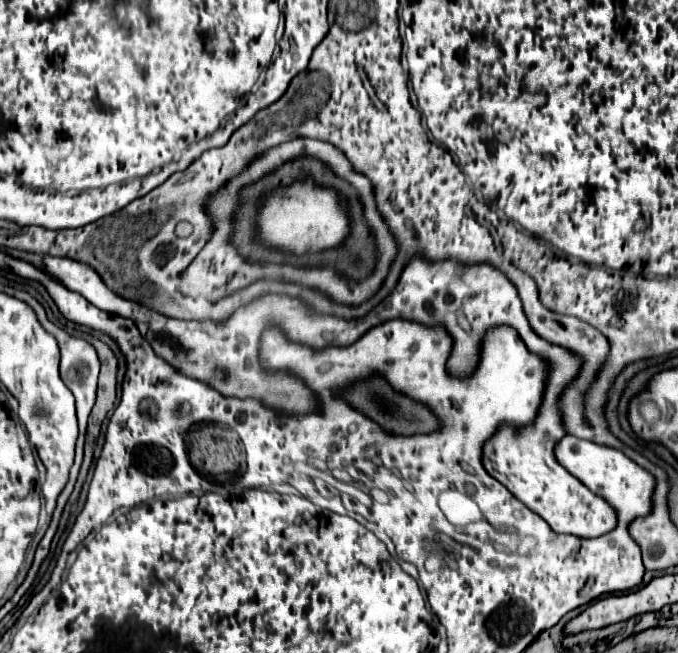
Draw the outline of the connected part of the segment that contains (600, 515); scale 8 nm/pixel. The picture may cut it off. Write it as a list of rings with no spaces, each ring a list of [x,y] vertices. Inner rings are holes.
[[[543,398],[541,408],[537,410],[537,422],[529,424],[529,428],[501,424],[501,428],[497,428],[497,432],[483,444],[483,466],[555,532],[575,534],[579,538],[603,536],[617,526],[617,514],[603,498],[585,488],[585,484],[575,480],[575,476],[555,460],[553,448],[565,436],[561,414],[557,414],[555,406],[557,404]]]

